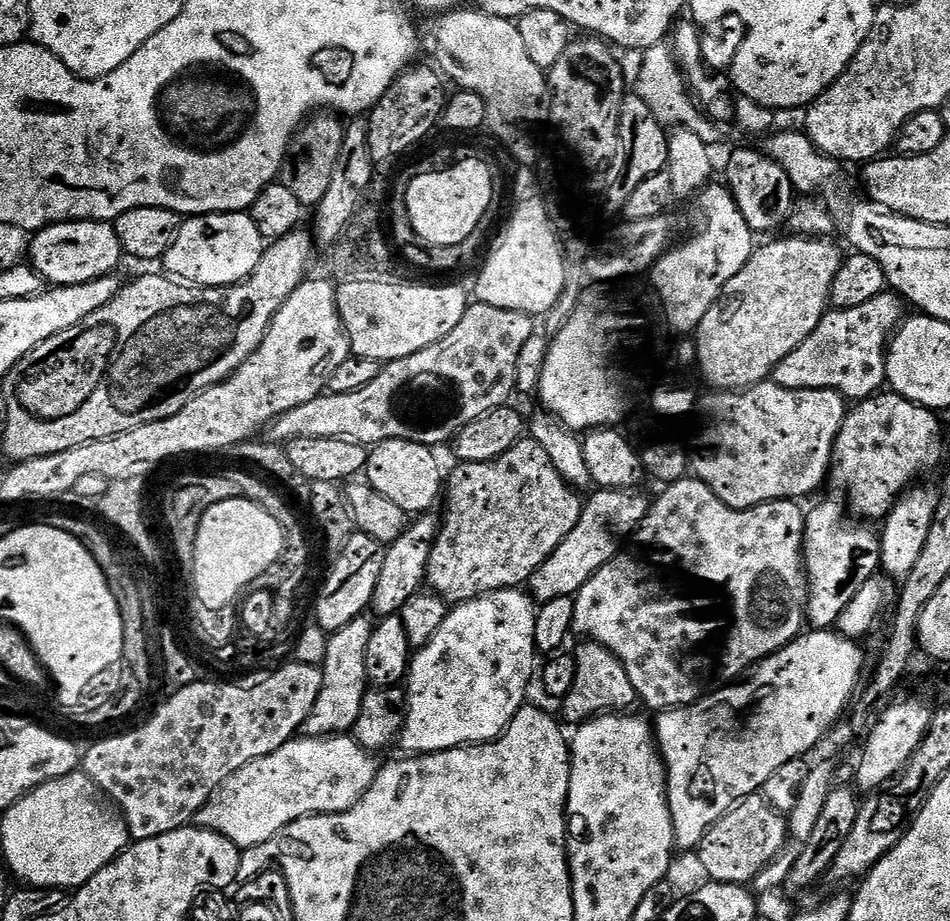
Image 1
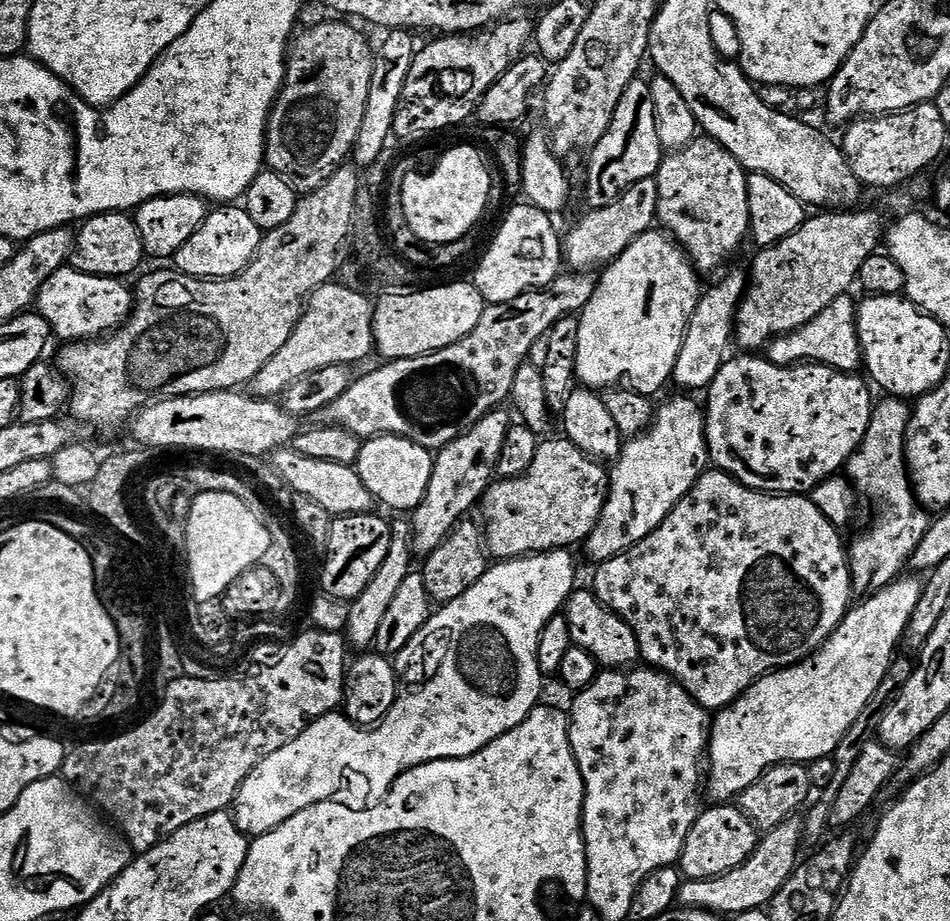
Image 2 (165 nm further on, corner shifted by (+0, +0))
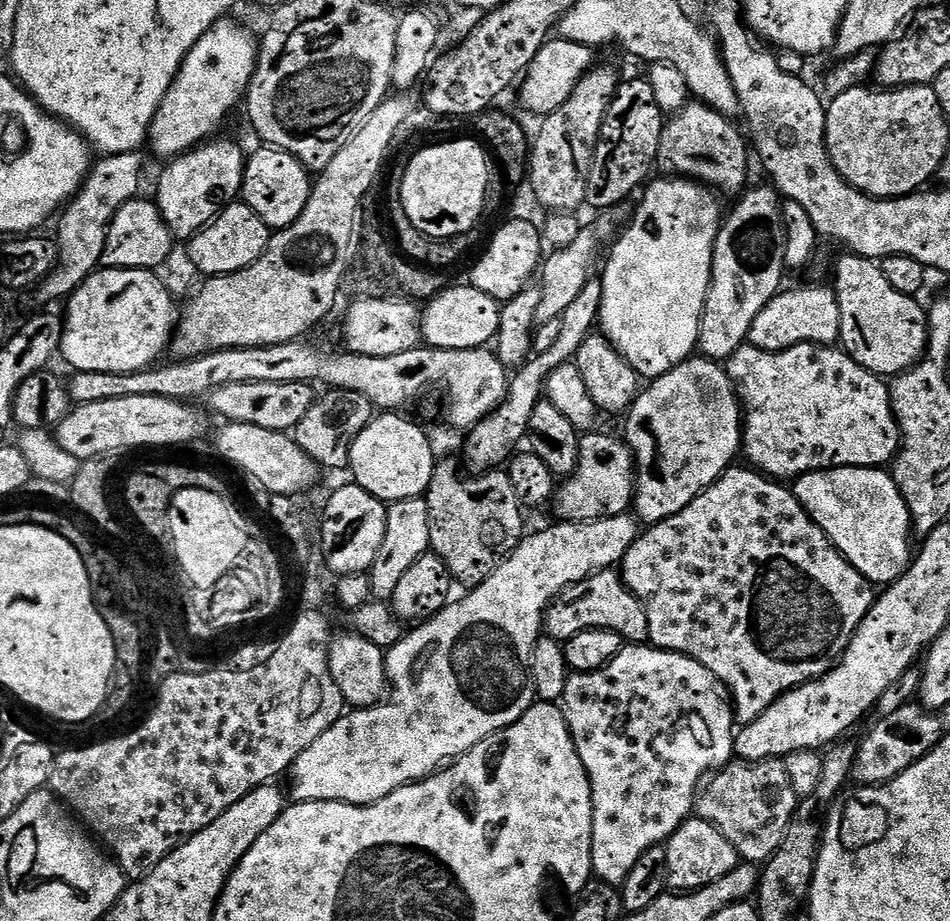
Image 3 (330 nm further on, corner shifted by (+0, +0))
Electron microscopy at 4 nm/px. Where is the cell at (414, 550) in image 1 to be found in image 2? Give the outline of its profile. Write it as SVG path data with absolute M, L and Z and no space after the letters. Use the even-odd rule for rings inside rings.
M504 410L487 412L468 432L435 453L430 474L430 486L417 508L410 513L412 525L412 551L417 557L426 558L446 538L461 520L469 515L472 507L483 501L488 485L497 475L498 458L506 442L510 419Z

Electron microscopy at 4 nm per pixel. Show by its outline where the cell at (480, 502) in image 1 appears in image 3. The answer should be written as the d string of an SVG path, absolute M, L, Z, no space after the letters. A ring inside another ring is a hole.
M593 430L580 436L580 461L576 471L559 485L554 509L561 521L590 522L623 516L633 507L636 495L636 459L623 439Z

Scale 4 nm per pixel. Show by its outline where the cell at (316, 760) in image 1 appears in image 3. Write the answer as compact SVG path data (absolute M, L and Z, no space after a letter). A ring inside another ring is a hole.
M625 514L623 516L615 516L614 518L606 518L605 520L591 520L590 522L556 522L556 525L553 528L544 528L541 532L536 532L533 534L525 535L524 539L521 540L520 544L516 549L512 552L509 552L507 556L505 556L503 562L499 564L496 569L491 572L487 578L482 581L481 584L475 585L471 589L472 592L469 596L464 596L460 601L457 599L455 602L449 603L448 607L443 608L437 616L432 617L430 620L425 620L419 626L413 627L416 628L409 631L407 634L401 638L398 643L391 645L387 649L386 652L386 663L388 665L388 674L389 677L396 678L396 676L412 676L409 680L400 680L395 681L394 687L391 689L390 695L383 702L376 705L374 708L362 708L359 710L349 711L347 714L340 717L338 722L334 722L334 726L330 726L330 730L326 730L326 734L322 734L322 738L318 738L314 743L310 746L306 746L306 750L302 750L302 754L293 762L290 769L290 777L292 776L292 792L290 788L290 796L293 801L305 804L306 802L310 802L311 800L340 800L343 804L373 804L374 802L378 802L382 798L386 798L391 792L394 790L398 790L402 786L406 786L407 784L411 784L417 780L425 780L427 776L433 775L443 765L445 762L455 761L457 758L464 755L464 753L469 752L475 744L478 742L482 742L486 739L487 736L492 736L495 732L500 732L504 728L509 728L512 724L516 723L518 718L522 718L522 714L526 714L526 710L532 707L533 704L537 703L538 697L536 695L536 687L534 686L534 678L532 677L532 648L535 646L537 640L541 639L542 629L544 626L544 614L548 610L549 604L552 603L553 600L556 599L560 593L565 592L566 589L572 584L577 584L578 582L582 582L586 577L591 576L593 572L602 572L605 570L612 570L617 567L623 561L624 556L630 550L630 546L636 541L636 537L638 535L638 527L636 528L637 521L633 519L631 515Z

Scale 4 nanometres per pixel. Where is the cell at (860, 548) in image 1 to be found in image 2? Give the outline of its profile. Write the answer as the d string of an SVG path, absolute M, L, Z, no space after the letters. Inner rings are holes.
M884 398L877 403L872 410L870 426L866 430L866 438L862 438L860 448L848 459L846 476L853 489L861 497L864 496L896 496L896 512L888 508L872 524L869 532L864 532L847 549L848 569L852 575L852 594L856 598L867 598L887 588L889 584L896 583L903 568L909 567L914 550L918 550L918 542L928 533L930 516L921 508L916 496L912 493L912 481L908 478L908 463L904 461L904 443L906 442L906 430L912 417L912 408L909 401L904 398Z

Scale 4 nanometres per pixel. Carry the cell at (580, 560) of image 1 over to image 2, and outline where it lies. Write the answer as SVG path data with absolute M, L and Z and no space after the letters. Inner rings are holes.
M676 394L673 400L668 400L664 405L657 407L654 412L652 427L647 432L641 432L639 436L629 439L623 450L610 468L608 477L608 501L604 503L602 514L598 518L598 526L594 526L592 533L588 535L586 549L588 556L595 562L603 562L620 556L627 548L632 548L642 538L648 535L661 524L678 506L678 502L687 492L700 481L706 469L709 467L708 443L706 442L706 430L704 429L704 408L688 394Z

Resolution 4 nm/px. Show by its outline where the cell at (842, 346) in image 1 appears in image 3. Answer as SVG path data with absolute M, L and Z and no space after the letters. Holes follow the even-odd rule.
M808 284L805 288L781 290L761 310L748 331L747 343L758 350L781 352L799 344L835 345L840 339L842 314L838 306L835 287L823 288L820 284Z

